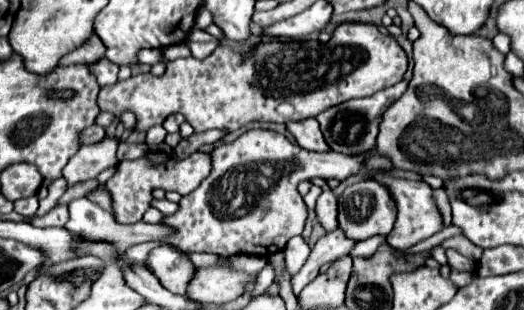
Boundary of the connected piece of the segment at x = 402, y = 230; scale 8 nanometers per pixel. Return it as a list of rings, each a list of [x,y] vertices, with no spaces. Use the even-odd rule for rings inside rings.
[[[374,171],[370,175],[370,179],[380,181],[380,185],[384,185],[388,189],[388,193],[392,193],[392,199],[396,201],[396,209],[398,209],[398,219],[394,223],[392,233],[386,237],[386,243],[394,249],[408,249],[412,245],[416,245],[422,239],[428,239],[430,235],[442,231],[442,215],[436,209],[436,203],[432,199],[432,189],[424,183],[424,181],[408,181],[408,179],[398,179],[392,177],[388,171]]]

